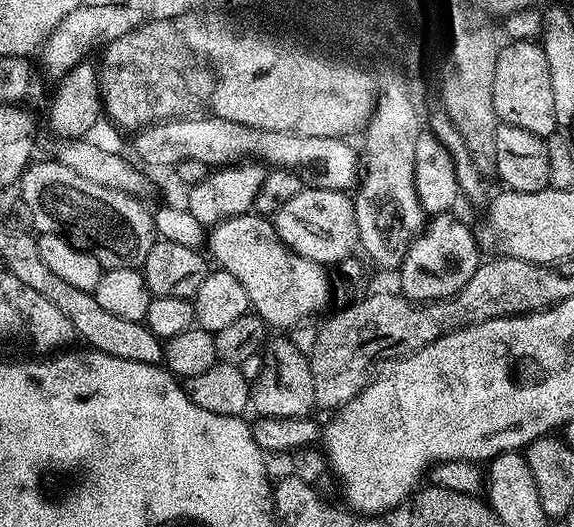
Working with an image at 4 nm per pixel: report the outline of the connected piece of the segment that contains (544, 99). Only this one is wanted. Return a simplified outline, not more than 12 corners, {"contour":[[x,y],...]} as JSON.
{"contour":[[539,42],[496,56],[494,113],[541,137],[558,130]]}

